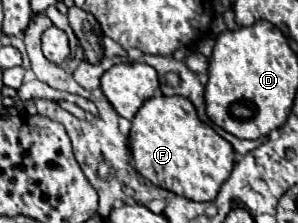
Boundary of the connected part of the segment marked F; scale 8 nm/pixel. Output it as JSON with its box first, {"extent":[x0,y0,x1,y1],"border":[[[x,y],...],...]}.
{"extent":[129,95,233,201],"border":[[[155,95],[141,105],[131,121],[129,145],[133,167],[147,183],[191,201],[213,201],[233,169],[233,147],[199,121],[189,99],[177,95]]]}

